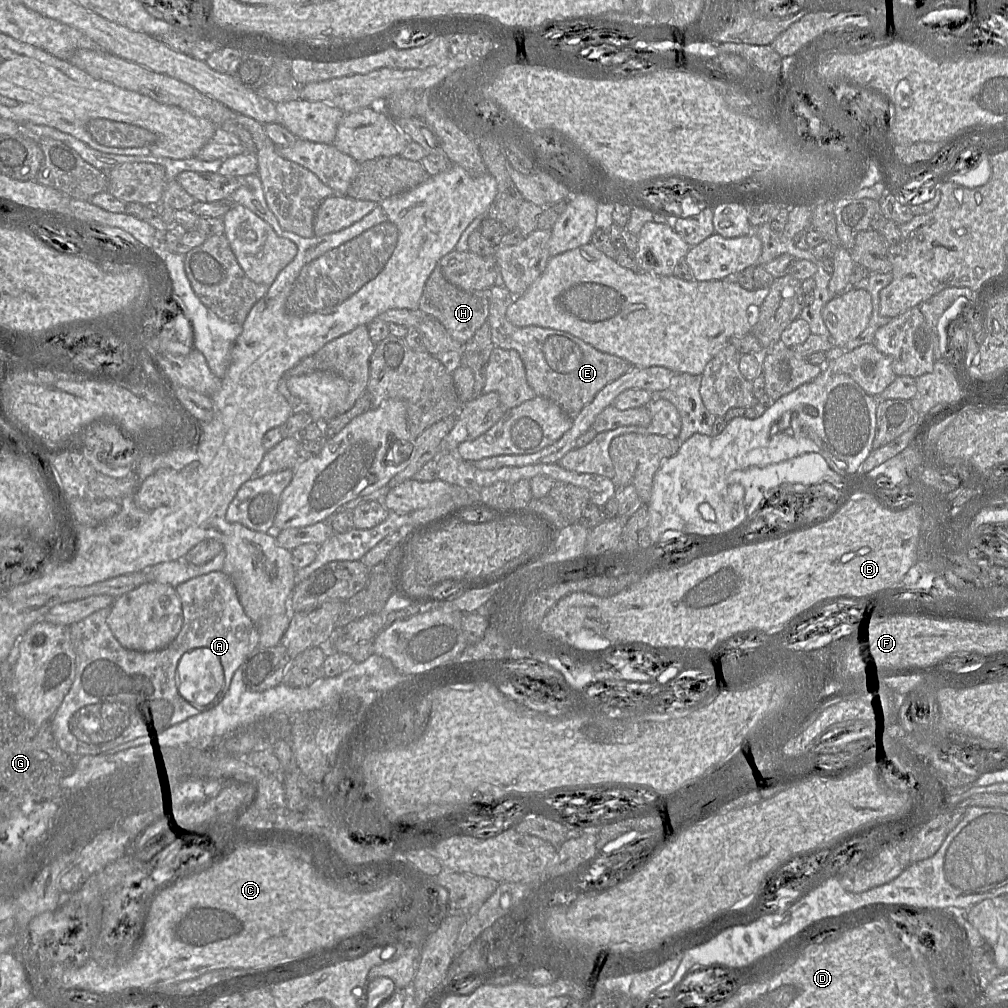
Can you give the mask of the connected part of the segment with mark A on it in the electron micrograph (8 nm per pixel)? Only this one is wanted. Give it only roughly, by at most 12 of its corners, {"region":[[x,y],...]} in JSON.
{"region":[[231,579],[174,588],[166,647],[123,647],[102,608],[70,625],[50,719],[73,757],[215,707],[259,645]]}

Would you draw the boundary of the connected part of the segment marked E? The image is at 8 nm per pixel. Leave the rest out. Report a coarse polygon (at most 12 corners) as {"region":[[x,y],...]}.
{"region":[[491,288],[495,347],[520,355],[537,397],[576,417],[633,367],[568,332],[517,327]]}

